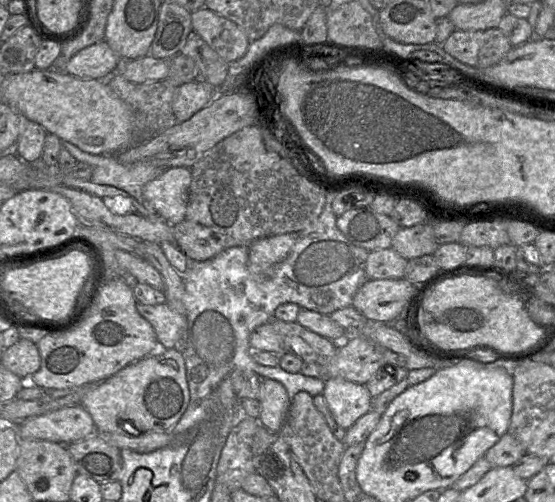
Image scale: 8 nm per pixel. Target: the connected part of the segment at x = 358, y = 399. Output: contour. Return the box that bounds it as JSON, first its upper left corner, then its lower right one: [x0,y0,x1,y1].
[322,378,373,430]

